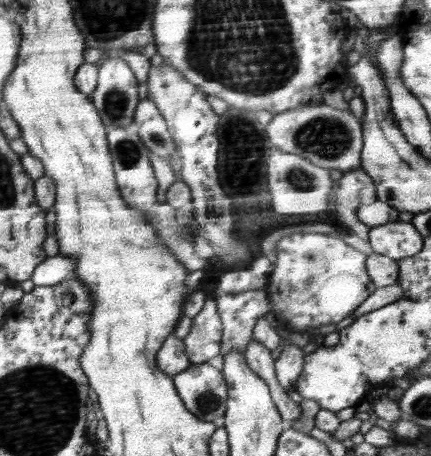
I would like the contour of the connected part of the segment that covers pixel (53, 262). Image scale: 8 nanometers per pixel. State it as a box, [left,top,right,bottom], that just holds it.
[30,255,76,286]

